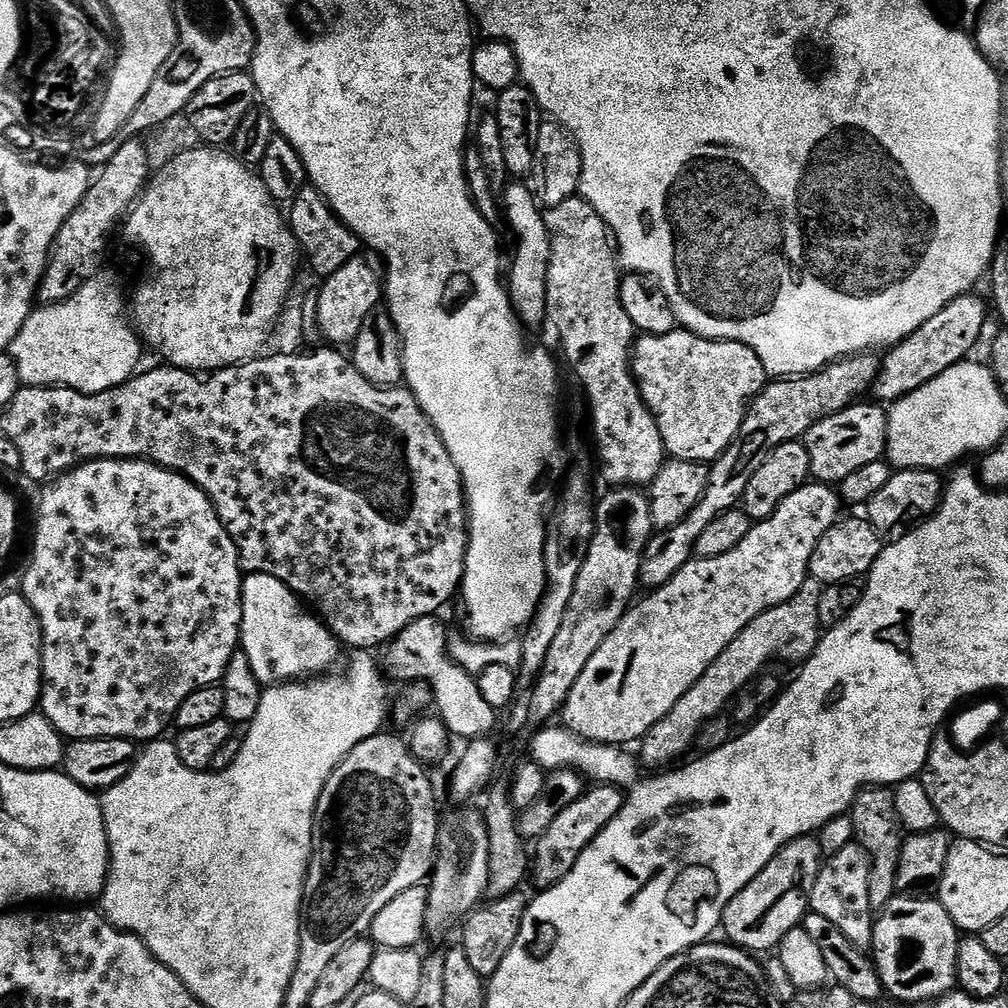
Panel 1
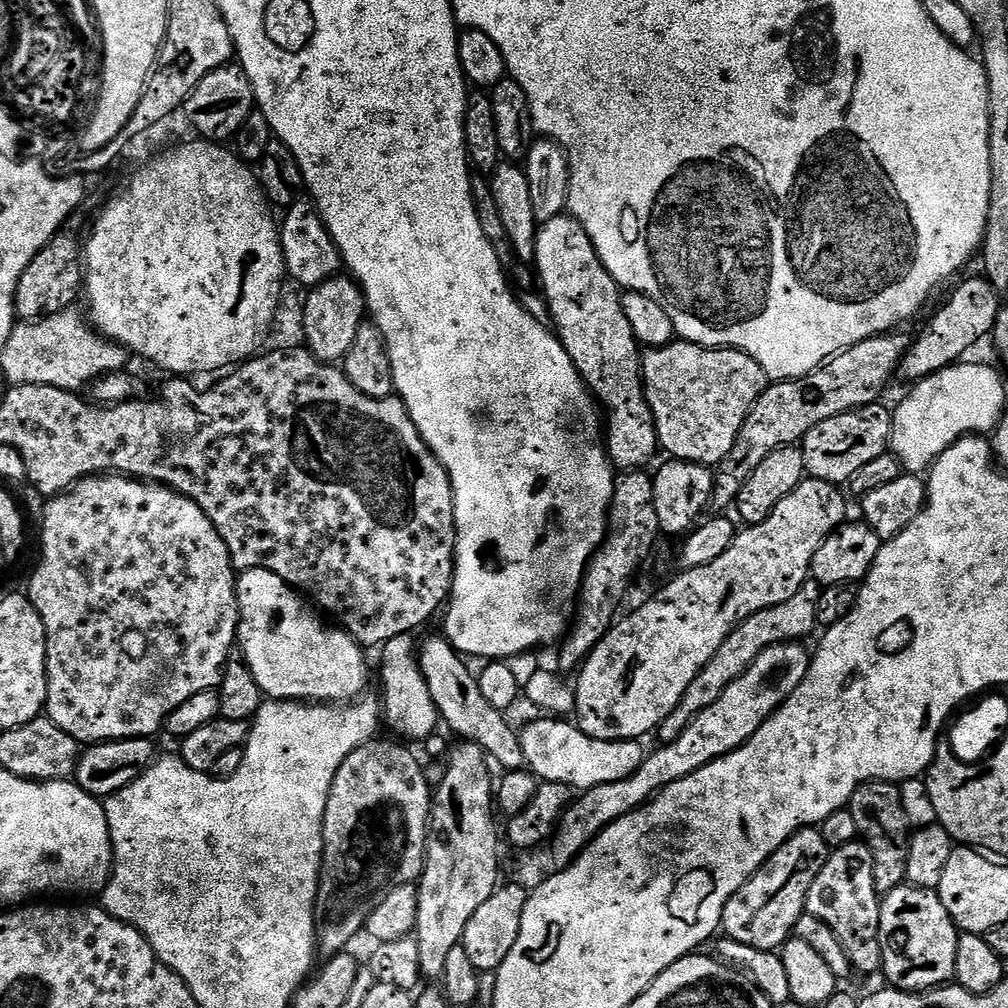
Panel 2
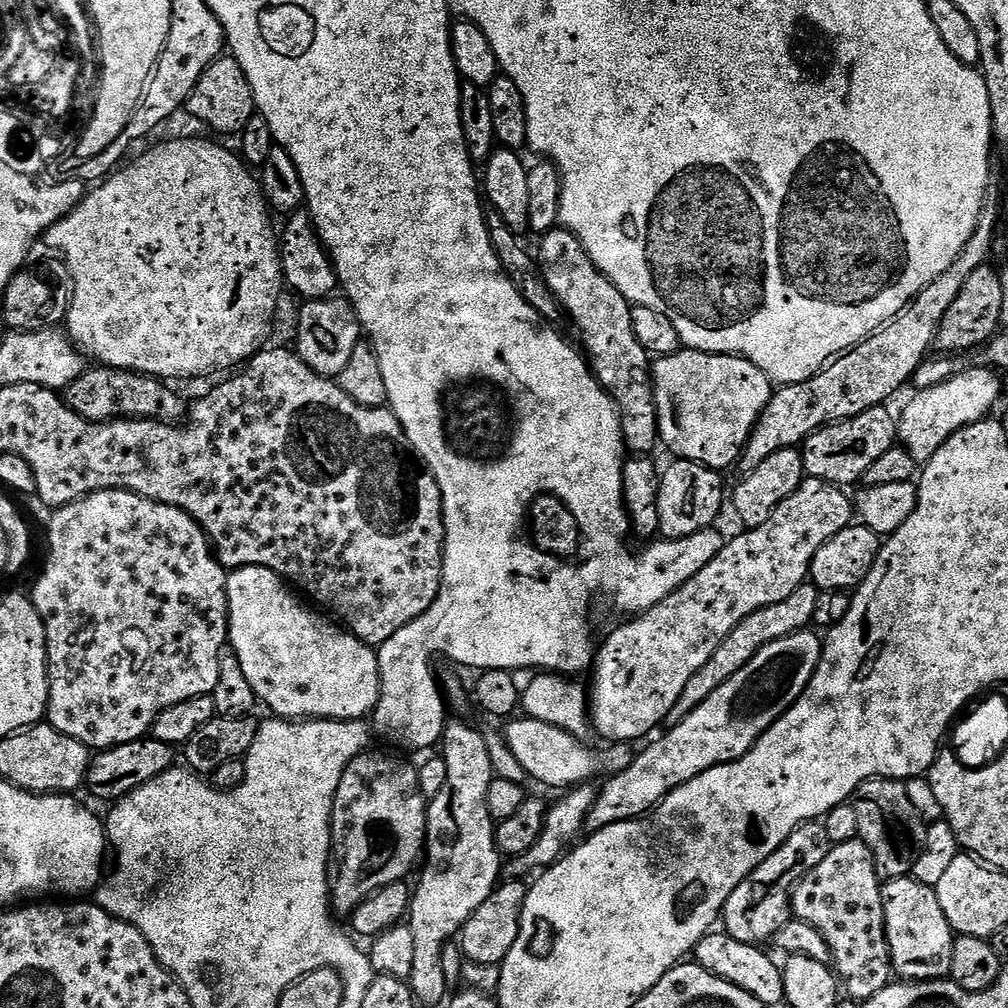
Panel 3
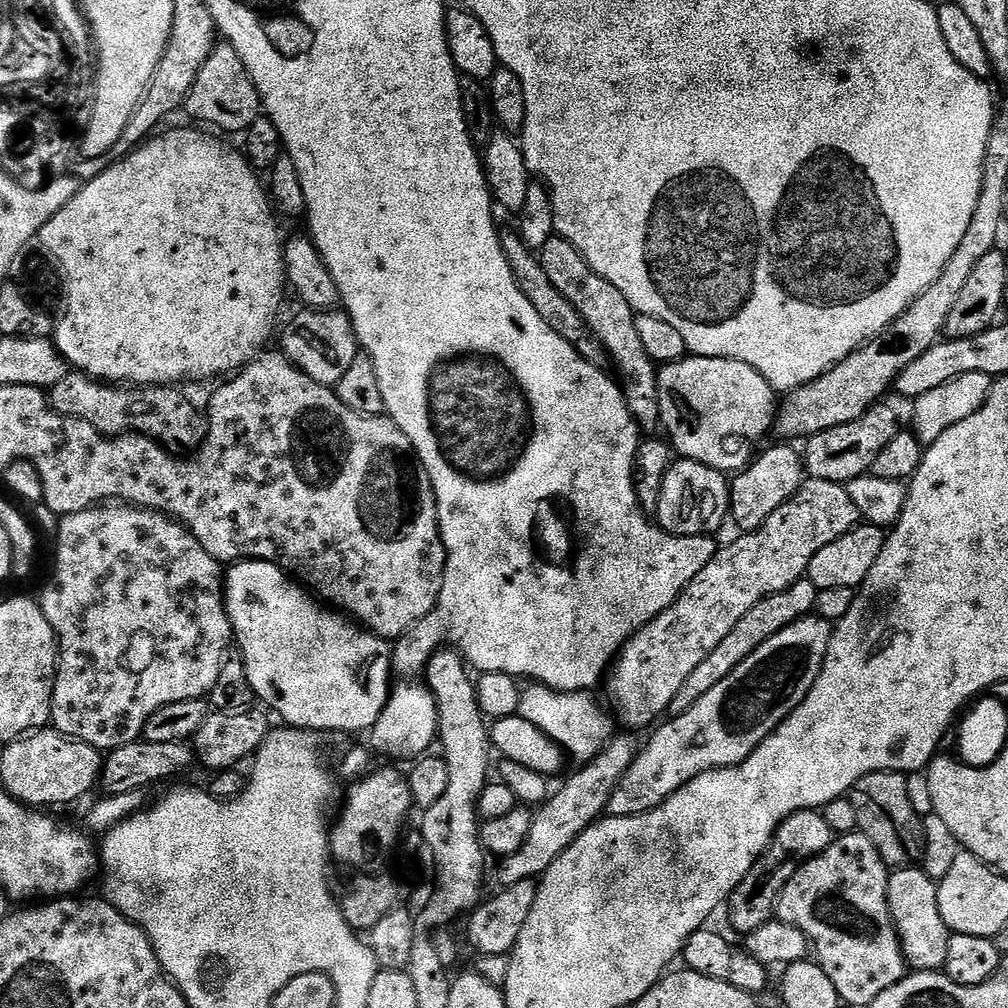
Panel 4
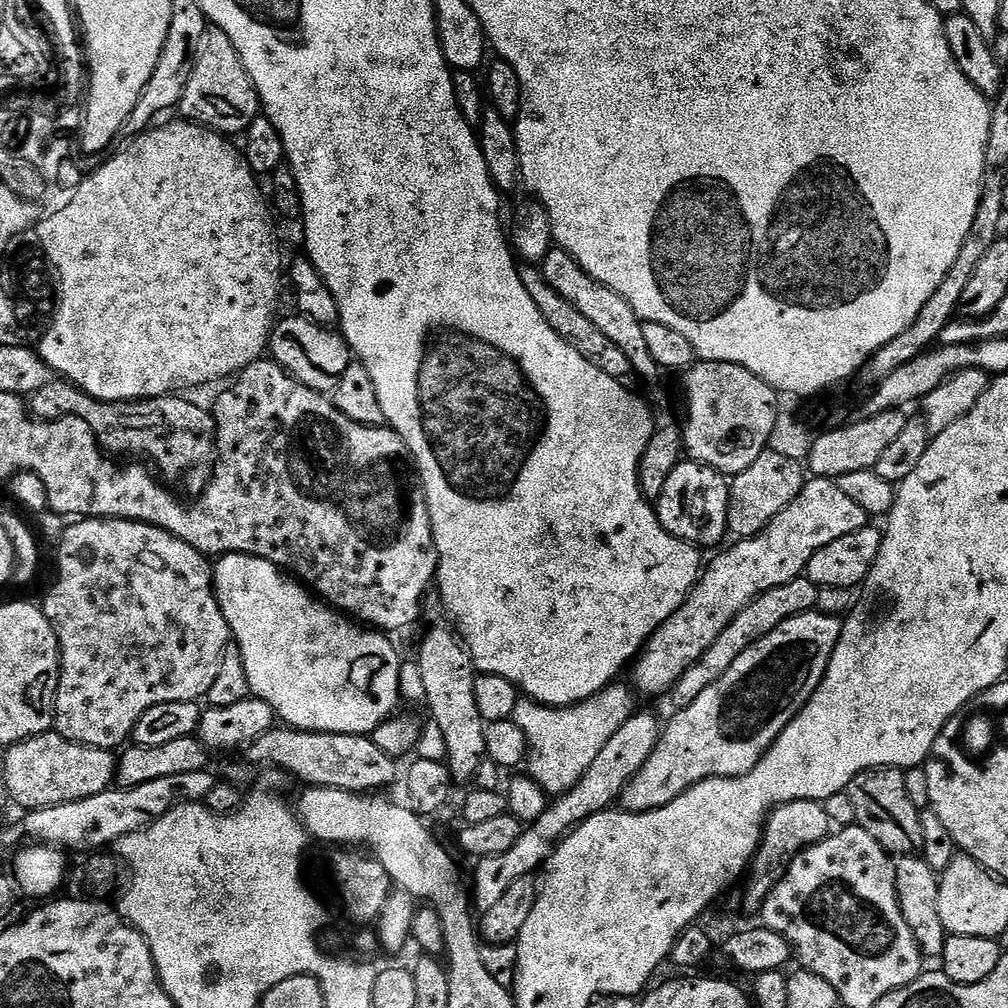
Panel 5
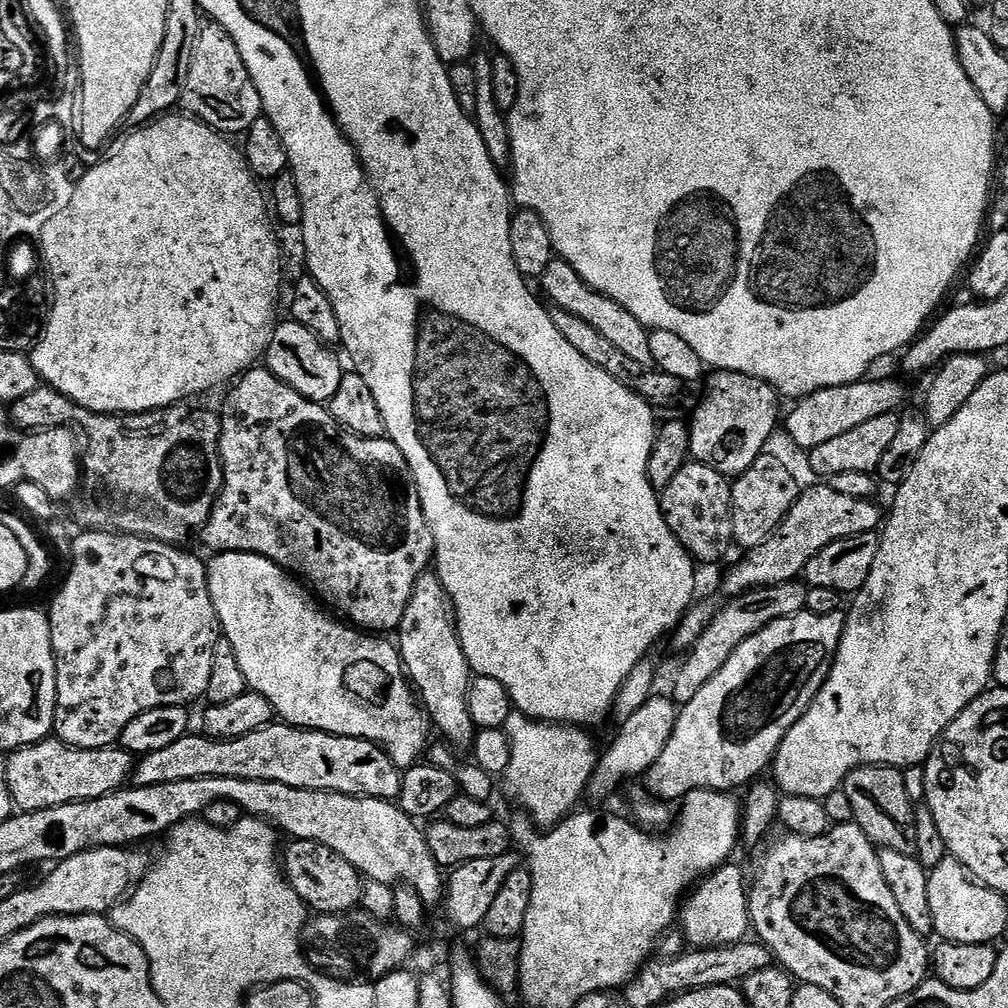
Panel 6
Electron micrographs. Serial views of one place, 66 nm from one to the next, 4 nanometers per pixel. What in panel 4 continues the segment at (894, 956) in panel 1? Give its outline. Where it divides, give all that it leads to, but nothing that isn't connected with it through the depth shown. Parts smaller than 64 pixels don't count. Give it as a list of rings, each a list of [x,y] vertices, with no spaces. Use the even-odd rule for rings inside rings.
[[[920,866],[897,868],[888,878],[888,905],[900,935],[905,965],[917,972],[941,971],[946,962],[946,950],[950,950],[950,933],[938,910],[937,881],[929,878]]]

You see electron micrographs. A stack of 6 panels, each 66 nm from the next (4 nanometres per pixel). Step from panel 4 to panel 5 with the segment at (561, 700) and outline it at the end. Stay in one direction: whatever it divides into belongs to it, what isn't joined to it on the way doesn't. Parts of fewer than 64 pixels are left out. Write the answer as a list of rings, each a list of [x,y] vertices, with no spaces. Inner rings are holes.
[[[613,682],[588,700],[571,704],[569,708],[551,708],[537,700],[517,699],[511,721],[522,730],[528,743],[526,772],[549,797],[555,798],[571,790],[578,778],[590,770],[594,758],[598,758],[602,746],[614,738],[622,722],[637,711],[633,689],[627,683],[620,683]]]

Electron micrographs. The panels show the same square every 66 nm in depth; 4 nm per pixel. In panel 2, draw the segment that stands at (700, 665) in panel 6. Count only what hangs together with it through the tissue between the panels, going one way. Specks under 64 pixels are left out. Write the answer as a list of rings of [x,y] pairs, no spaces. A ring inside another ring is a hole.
[[[809,578],[800,587],[798,594],[794,594],[794,598],[790,598],[790,602],[782,602],[778,606],[758,610],[758,614],[742,621],[728,635],[726,642],[722,642],[722,646],[718,646],[718,654],[714,654],[714,658],[710,658],[710,662],[706,662],[706,666],[702,666],[698,678],[694,678],[694,682],[690,682],[686,694],[682,694],[682,702],[678,702],[678,706],[674,706],[674,710],[670,710],[670,714],[666,714],[666,718],[658,729],[658,736],[661,736],[659,739],[664,742],[677,740],[686,730],[686,726],[690,726],[690,722],[698,714],[702,714],[702,710],[706,710],[706,706],[714,706],[714,702],[718,702],[718,698],[722,698],[722,690],[726,690],[726,686],[730,686],[730,682],[738,679],[754,662],[754,658],[758,658],[758,654],[762,654],[762,650],[766,650],[772,644],[803,641],[805,639],[803,636],[810,635],[814,630],[817,631],[816,603],[820,597],[821,587],[822,585],[816,580]]]

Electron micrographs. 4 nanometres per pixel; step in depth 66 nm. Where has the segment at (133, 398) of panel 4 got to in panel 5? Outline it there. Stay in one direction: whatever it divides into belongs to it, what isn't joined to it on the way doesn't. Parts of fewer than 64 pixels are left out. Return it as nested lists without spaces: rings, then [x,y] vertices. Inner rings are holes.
[[[50,378],[46,386],[32,393],[30,412],[37,420],[60,420],[64,416],[82,418],[90,430],[94,430],[96,443],[107,455],[139,458],[155,469],[161,481],[180,484],[179,491],[185,497],[195,498],[204,493],[216,469],[216,418],[209,409],[207,412],[202,405],[184,398],[173,394],[149,400],[102,402],[66,379]]]

